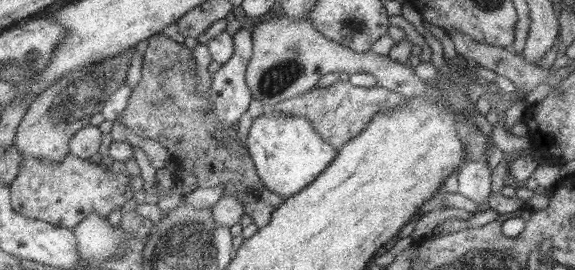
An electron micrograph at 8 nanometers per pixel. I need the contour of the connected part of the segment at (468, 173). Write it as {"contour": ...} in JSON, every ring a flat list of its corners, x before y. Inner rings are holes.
{"contour":[[468,162,463,164,458,170,457,193,476,202,485,204,490,194,490,176,485,162]]}

